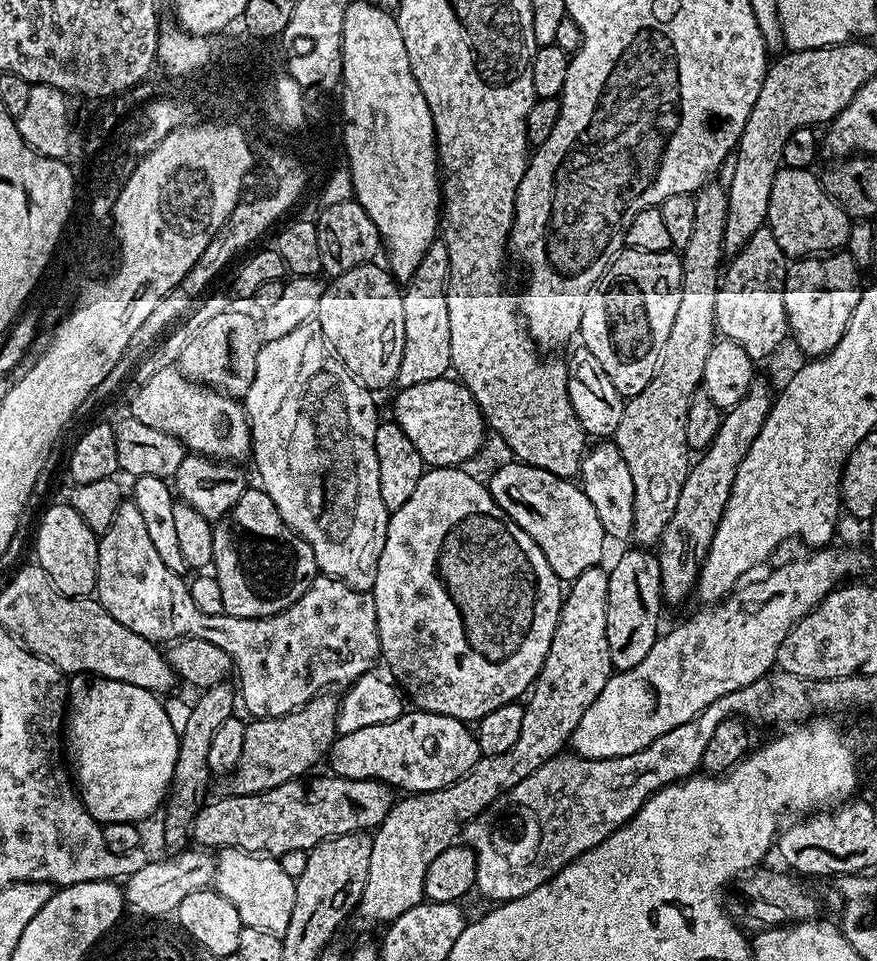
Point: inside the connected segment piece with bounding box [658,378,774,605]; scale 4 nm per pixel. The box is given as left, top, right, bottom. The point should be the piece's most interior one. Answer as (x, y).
(685, 543)

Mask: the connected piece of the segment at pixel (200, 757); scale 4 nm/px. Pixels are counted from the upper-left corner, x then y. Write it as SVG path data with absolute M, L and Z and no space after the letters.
M231 683L210 686L199 693L196 705L188 712L188 717L178 728L180 745L178 746L178 762L174 766L172 786L163 805L164 812L164 844L169 853L183 852L189 847L192 821L196 819L204 807L208 796L208 759L210 758L210 742L218 731L218 726L226 722L237 711L236 692Z

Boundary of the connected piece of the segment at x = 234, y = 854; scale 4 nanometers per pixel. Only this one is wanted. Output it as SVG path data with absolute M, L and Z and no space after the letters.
M221 848L215 853L214 857L216 859L216 879L214 881L215 891L220 892L222 898L226 898L226 902L230 902L230 906L234 906L234 910L238 910L238 918L244 923L244 926L246 928L253 928L254 930L270 930L270 934L283 936L286 926L290 926L290 913L294 911L294 902L296 901L296 881L282 870L279 859L259 852L247 852L241 848Z

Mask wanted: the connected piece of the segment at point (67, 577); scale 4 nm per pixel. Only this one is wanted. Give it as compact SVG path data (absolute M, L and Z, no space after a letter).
M71 503L56 504L53 508L45 507L43 509L44 517L40 520L40 529L35 529L34 540L36 536L36 556L35 563L39 564L42 570L50 578L52 586L60 591L64 596L75 596L77 598L88 598L96 590L96 571L98 570L98 536L82 522L78 510L74 510Z

